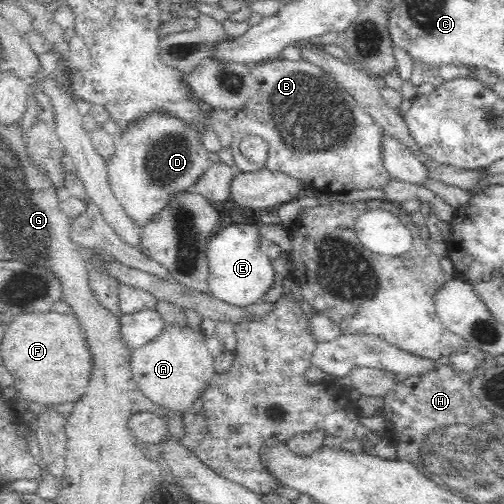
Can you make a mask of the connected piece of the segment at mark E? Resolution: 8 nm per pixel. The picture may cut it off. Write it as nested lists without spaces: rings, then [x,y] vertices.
[[[231,224],[222,231],[217,230],[207,242],[207,283],[210,295],[216,300],[242,308],[264,302],[264,295],[274,286],[276,271],[272,259],[259,249],[259,234],[256,225]]]

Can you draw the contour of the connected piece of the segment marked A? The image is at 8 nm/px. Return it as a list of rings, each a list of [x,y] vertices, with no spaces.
[[[168,326],[156,340],[143,347],[135,348],[131,360],[133,379],[136,386],[150,399],[153,405],[182,415],[183,412],[192,412],[194,402],[203,398],[204,391],[215,376],[212,364],[214,357],[207,350],[204,337],[205,335],[201,331],[193,329],[178,331],[178,329]]]

